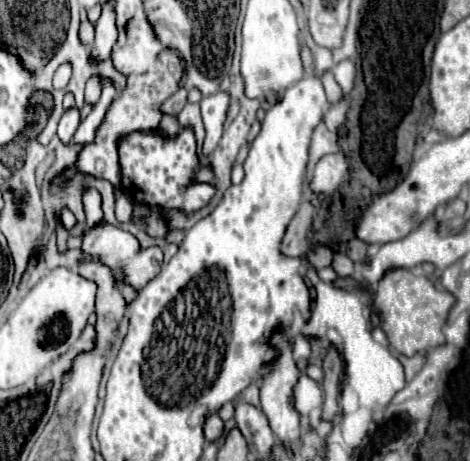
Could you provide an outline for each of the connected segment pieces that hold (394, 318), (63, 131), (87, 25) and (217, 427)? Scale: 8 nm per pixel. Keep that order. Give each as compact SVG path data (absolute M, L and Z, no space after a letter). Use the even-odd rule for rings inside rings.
M388 270L374 292L374 310L382 318L382 330L386 332L388 342L404 356L414 356L416 352L426 352L426 348L444 344L442 326L452 304L454 296L450 292L436 290L426 276L416 276L410 270Z
M76 106L68 108L64 112L60 124L58 124L58 136L60 136L60 140L62 142L70 142L72 136L74 136L74 132L76 132L76 128L78 128L78 124L80 124L80 112L78 112L78 108Z
M89 20L82 21L79 36L84 44L88 44L88 46L91 45L95 37L95 25Z
M208 414L208 422L204 422L204 438L206 440L216 440L222 434L222 420L218 414Z

